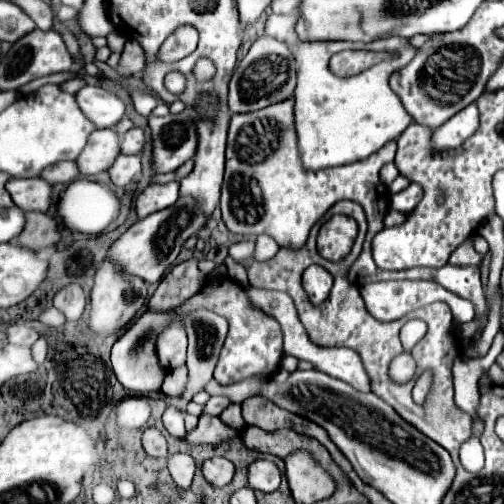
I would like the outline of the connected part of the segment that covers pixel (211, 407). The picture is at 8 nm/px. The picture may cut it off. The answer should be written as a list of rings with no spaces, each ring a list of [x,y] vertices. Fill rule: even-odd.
[[[215,395],[215,397],[211,397],[211,399],[207,401],[207,405],[205,405],[205,411],[203,411],[203,413],[207,413],[207,415],[221,415],[221,413],[223,413],[223,409],[227,409],[231,403],[233,403],[233,401],[231,401],[229,397]]]

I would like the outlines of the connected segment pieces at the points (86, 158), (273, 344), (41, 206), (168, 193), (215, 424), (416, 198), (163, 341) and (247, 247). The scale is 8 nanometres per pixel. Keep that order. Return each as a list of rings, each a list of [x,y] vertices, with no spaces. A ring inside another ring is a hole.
[[[97,129],[79,155],[77,165],[81,175],[95,175],[109,171],[113,161],[121,155],[121,137],[113,129]]]
[[[225,277],[223,281],[215,279],[201,293],[193,295],[189,301],[177,307],[177,311],[181,311],[181,315],[187,315],[191,309],[197,307],[213,309],[215,313],[221,313],[229,321],[229,333],[221,349],[219,363],[215,367],[215,379],[221,385],[229,385],[251,375],[271,377],[279,369],[279,361],[283,357],[281,327],[277,325],[277,321],[273,321],[271,317],[267,317],[265,313],[261,313],[249,303],[243,287],[239,287],[229,277]]]
[[[9,179],[5,189],[23,211],[47,211],[53,203],[53,185],[45,179]]]
[[[171,181],[171,183],[165,183],[165,185],[149,185],[139,197],[137,197],[137,215],[139,219],[155,213],[155,211],[161,211],[165,207],[171,207],[175,205],[179,197],[179,181]]]
[[[201,415],[199,425],[185,435],[185,441],[189,445],[203,445],[203,443],[217,445],[219,441],[231,439],[233,435],[235,435],[235,431],[231,427],[227,427],[219,417]]]
[[[411,183],[401,193],[391,195],[391,209],[407,215],[407,213],[411,213],[417,207],[417,203],[421,201],[421,197],[423,197],[423,189],[417,183]]]
[[[175,317],[175,321],[157,337],[157,355],[159,361],[169,361],[169,369],[175,369],[186,362],[188,339],[183,329],[183,317]]]
[[[241,241],[241,243],[235,243],[235,245],[229,247],[229,255],[237,263],[241,263],[245,259],[251,259],[253,253],[255,253],[255,243],[253,241]]]

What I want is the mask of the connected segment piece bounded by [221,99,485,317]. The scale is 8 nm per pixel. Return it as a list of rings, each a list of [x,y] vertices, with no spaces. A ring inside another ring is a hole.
[[[293,99],[283,103],[269,105],[255,113],[233,115],[229,123],[227,137],[227,163],[225,163],[225,181],[221,191],[221,211],[227,229],[235,235],[259,237],[269,235],[277,241],[277,245],[287,245],[297,249],[297,245],[305,245],[311,227],[325,215],[325,211],[341,199],[351,199],[359,203],[369,221],[362,252],[352,265],[348,274],[349,281],[355,285],[365,285],[373,281],[391,281],[391,279],[421,279],[441,283],[455,295],[461,295],[475,303],[477,317],[485,313],[485,293],[479,281],[479,267],[475,265],[443,265],[439,269],[413,267],[405,271],[383,271],[375,265],[371,253],[371,243],[375,233],[383,229],[383,217],[389,209],[389,191],[379,181],[379,169],[385,163],[395,159],[397,143],[389,141],[383,145],[373,157],[331,167],[325,171],[307,171],[301,167],[301,159],[297,153],[297,139],[293,127]]]

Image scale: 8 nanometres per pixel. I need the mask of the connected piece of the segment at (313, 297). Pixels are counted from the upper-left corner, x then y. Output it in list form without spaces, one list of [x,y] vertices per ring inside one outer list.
[[[311,265],[305,269],[305,277],[303,277],[303,289],[309,295],[309,301],[313,305],[323,303],[329,297],[333,285],[333,277],[329,275],[329,271],[325,271],[319,265]]]

